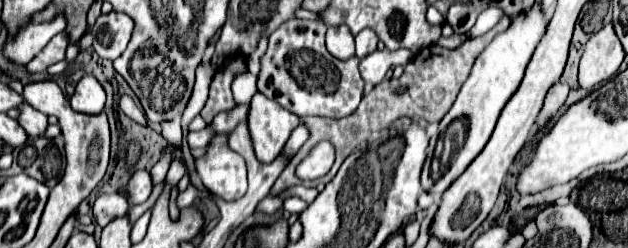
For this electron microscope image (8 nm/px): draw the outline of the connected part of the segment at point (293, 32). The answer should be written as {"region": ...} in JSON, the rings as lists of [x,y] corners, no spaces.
{"region":[[[285,21],[279,29],[275,29],[275,33],[271,33],[269,49],[261,59],[261,73],[257,83],[259,91],[297,117],[319,115],[341,119],[351,115],[363,99],[365,85],[359,75],[359,59],[335,59],[325,49],[325,31],[327,27],[321,21]]]}

